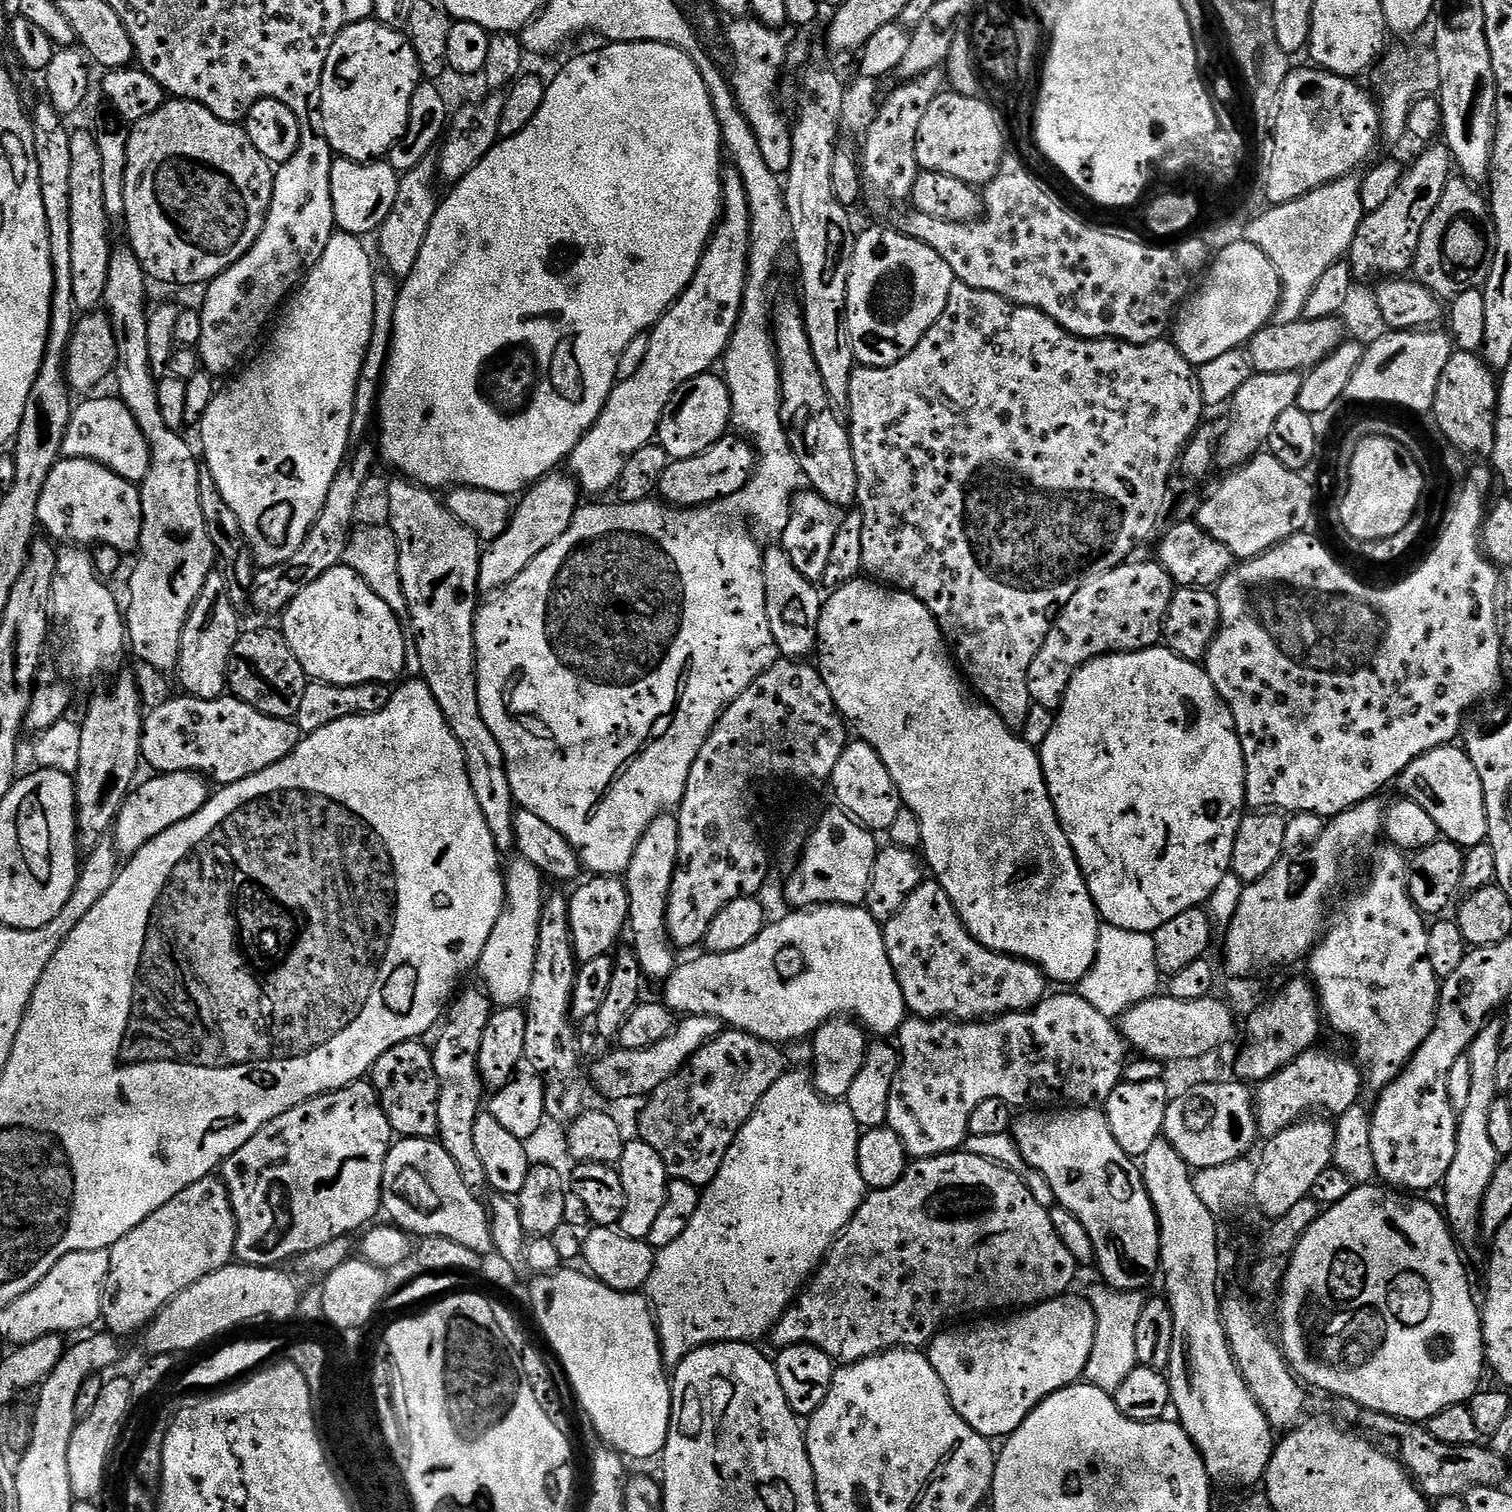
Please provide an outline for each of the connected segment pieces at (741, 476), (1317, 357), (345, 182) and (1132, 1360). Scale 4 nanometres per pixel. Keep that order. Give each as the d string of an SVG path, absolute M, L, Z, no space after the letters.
M724 435L718 442L714 442L714 446L702 450L702 454L694 458L669 462L658 485L659 499L674 508L694 508L725 500L727 496L742 491L756 471L758 453L743 435L732 435Z
M1336 316L1317 320L1303 318L1289 324L1269 322L1262 330L1253 334L1246 345L1246 355L1253 373L1278 374L1279 372L1299 372L1310 370L1318 362L1326 359L1346 339L1346 327Z
M336 158L330 170L330 198L334 202L334 218L339 231L348 232L352 236L367 237L367 232L375 233L380 224L394 210L394 198L398 198L400 176L386 162L361 162Z
M1097 1282L1086 1299L1092 1305L1096 1329L1094 1330L1094 1350L1090 1350L1090 1362L1086 1362L1083 1379L1098 1386L1098 1390L1115 1394L1118 1386L1126 1382L1130 1370L1138 1367L1136 1359L1136 1327L1138 1314L1142 1314L1145 1297L1140 1292L1121 1292L1119 1288L1110 1288L1103 1282Z

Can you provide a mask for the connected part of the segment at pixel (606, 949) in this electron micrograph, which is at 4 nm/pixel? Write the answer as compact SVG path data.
M593 875L588 879L592 880L585 879L579 885L581 888L568 896L572 944L576 947L576 958L580 964L590 962L590 958L609 955L617 947L616 939L623 931L625 933L628 922L627 883L614 876Z

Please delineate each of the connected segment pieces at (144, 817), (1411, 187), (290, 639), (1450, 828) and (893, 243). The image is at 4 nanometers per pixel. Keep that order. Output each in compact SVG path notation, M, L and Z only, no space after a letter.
M161 772L149 775L149 780L137 783L133 791L124 799L114 825L114 843L121 857L135 856L142 846L146 846L158 834L178 826L186 818L198 814L206 806L210 795L209 781L198 772Z
M1432 142L1425 148L1428 149L1417 158L1416 165L1405 171L1394 194L1390 194L1390 198L1386 198L1378 210L1367 213L1358 226L1350 249L1352 274L1357 281L1403 277L1407 273L1404 271L1413 267L1418 238L1422 238L1422 226L1426 226L1426 218L1434 214L1434 206L1438 206L1442 190L1446 190L1446 182L1450 179L1448 168L1453 167L1447 144Z
M342 562L336 568L326 570L322 578L310 582L310 586L306 586L306 590L302 590L302 594L298 594L298 598L294 598L294 602L290 602L290 606L284 609L282 619L282 631L286 642L290 650L294 650L294 658L298 658L309 681L334 686L392 686L405 675L403 672L408 660L410 664L410 644L406 639L406 628L401 617L394 610L390 610L390 606L386 606L386 602L382 602L382 598L378 598L378 594L374 594L370 586L366 586L359 574Z
M1443 744L1440 748L1422 754L1417 760L1412 760L1410 766L1406 766L1406 770L1400 773L1399 784L1401 790L1404 791L1401 793L1407 799L1418 802L1418 806L1422 806L1422 810L1426 810L1430 818L1434 818L1443 839L1450 840L1465 850L1487 841L1486 806L1482 798L1482 781L1478 779L1478 770L1474 770L1474 762L1470 762L1463 747Z
M891 226L868 228L861 236L859 233L852 245L852 265L848 283L848 333L857 361L870 368L885 368L906 358L906 354L910 354L910 350L914 350L914 346L918 346L918 342L926 334L926 330L930 330L930 326L934 326L934 322L938 322L938 318L942 318L942 310L946 310L946 298L950 298L950 286L954 283L957 283L957 278L950 270L950 266L946 266L946 262L942 262L942 258L938 258L938 254L934 254L934 250L930 250L930 246L926 246L921 240L903 236Z

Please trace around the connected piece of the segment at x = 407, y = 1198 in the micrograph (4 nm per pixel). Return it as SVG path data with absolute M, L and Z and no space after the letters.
M400 1138L389 1148L386 1166L382 1170L380 1202L383 1215L388 1215L395 1227L416 1238L450 1238L458 1242L458 1246L466 1246L466 1250L491 1253L489 1209L483 1203L480 1205L480 1200L481 1197L462 1182L462 1174L458 1174L454 1158L450 1158L444 1145L435 1139Z

